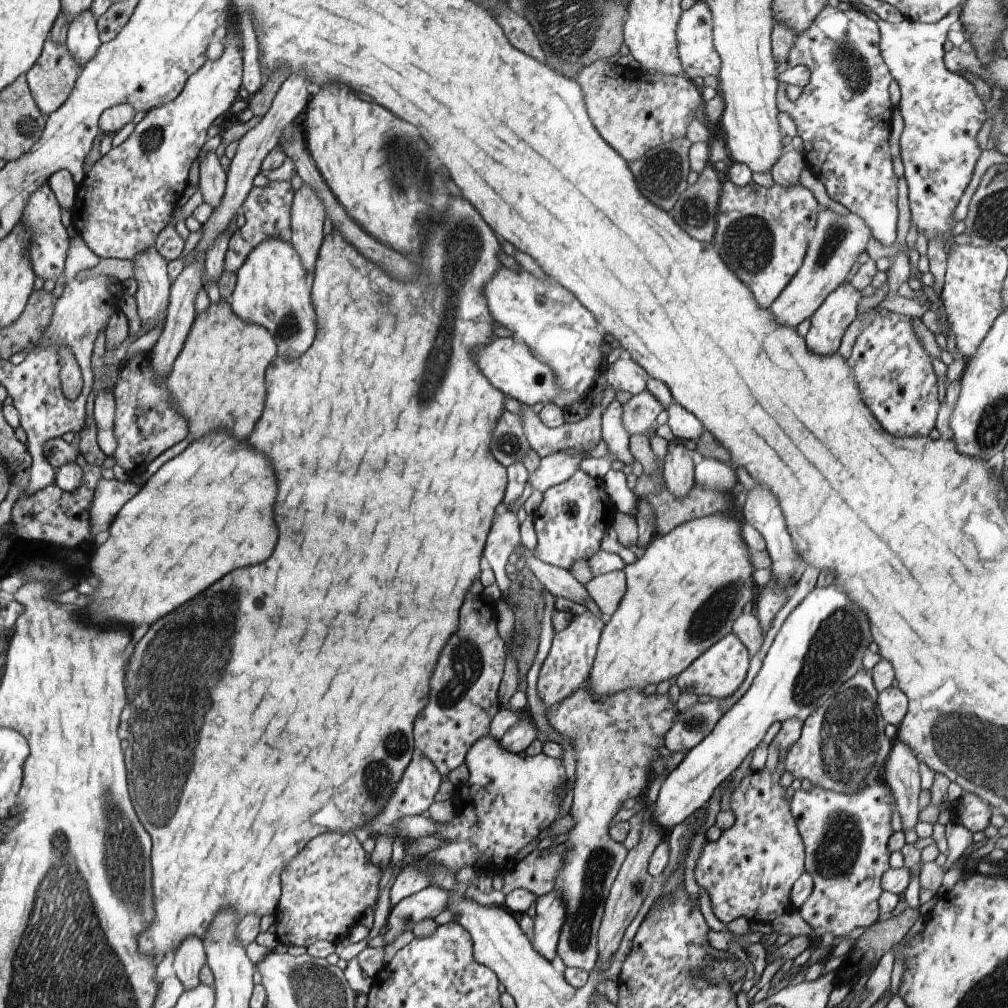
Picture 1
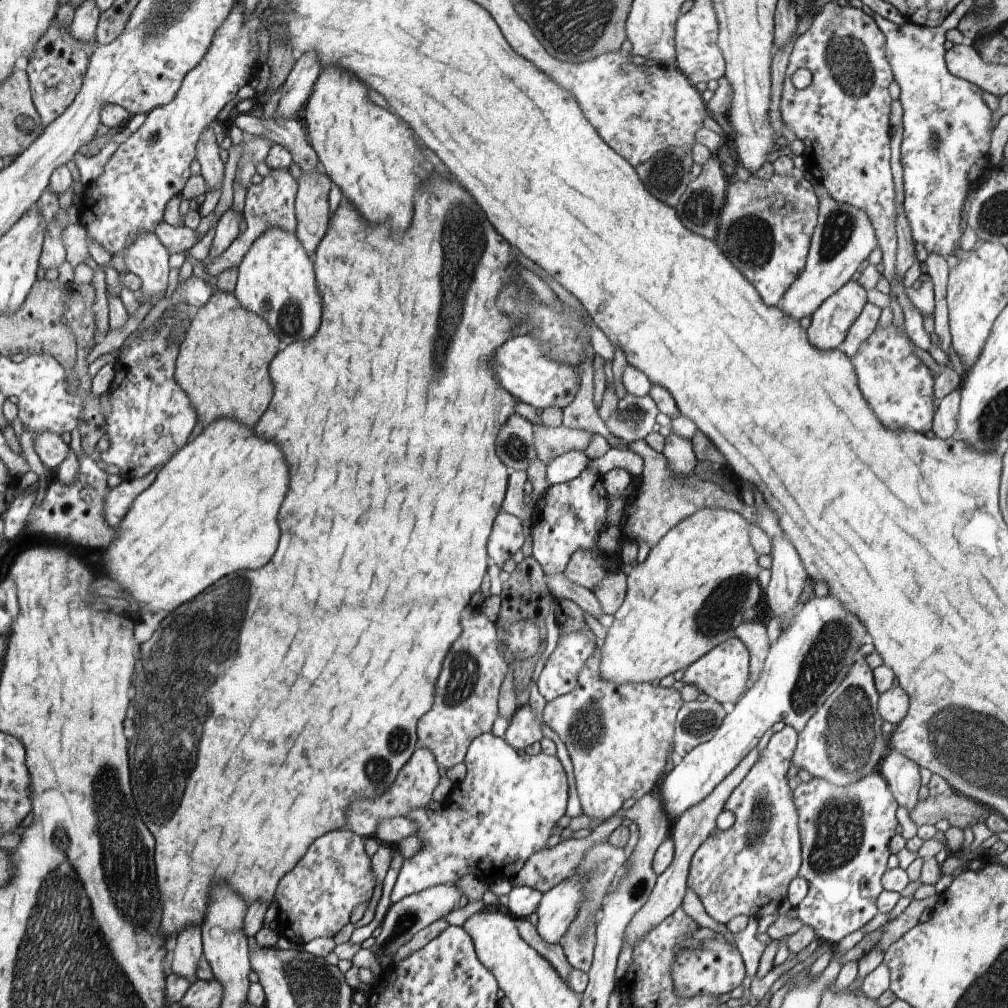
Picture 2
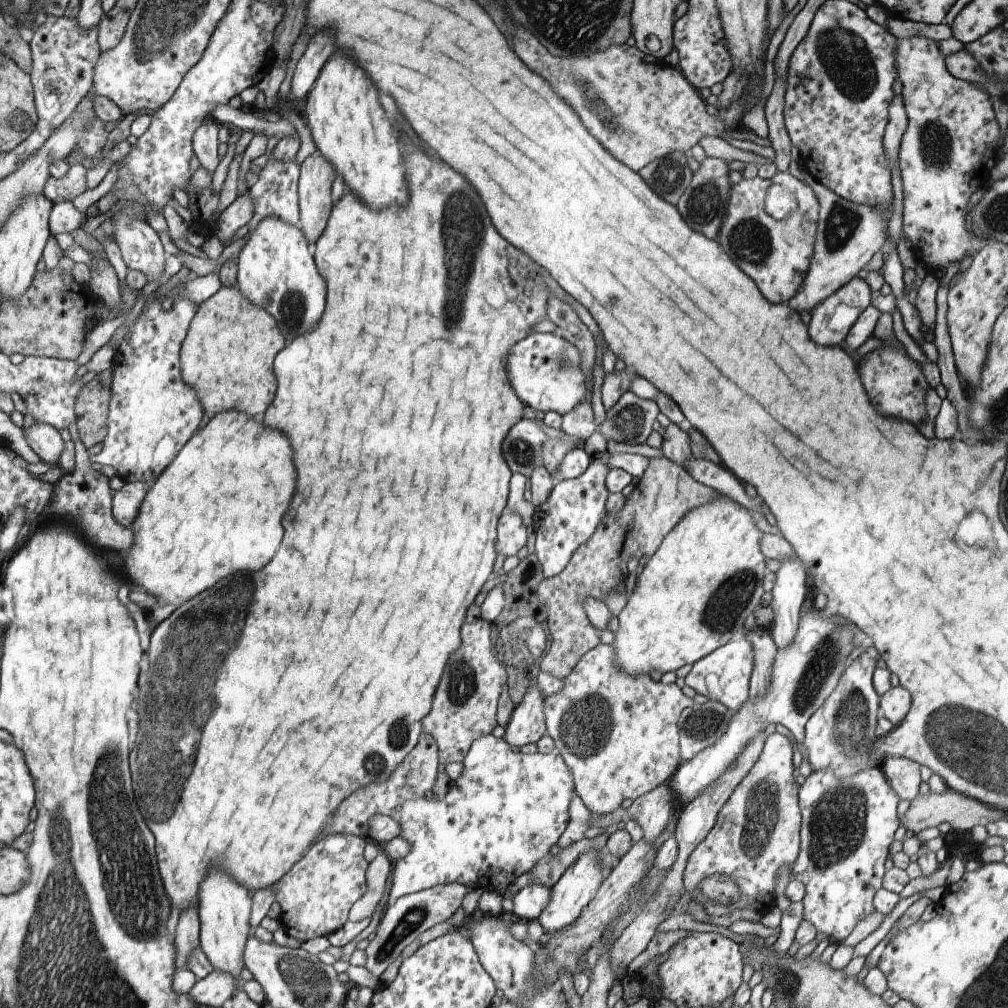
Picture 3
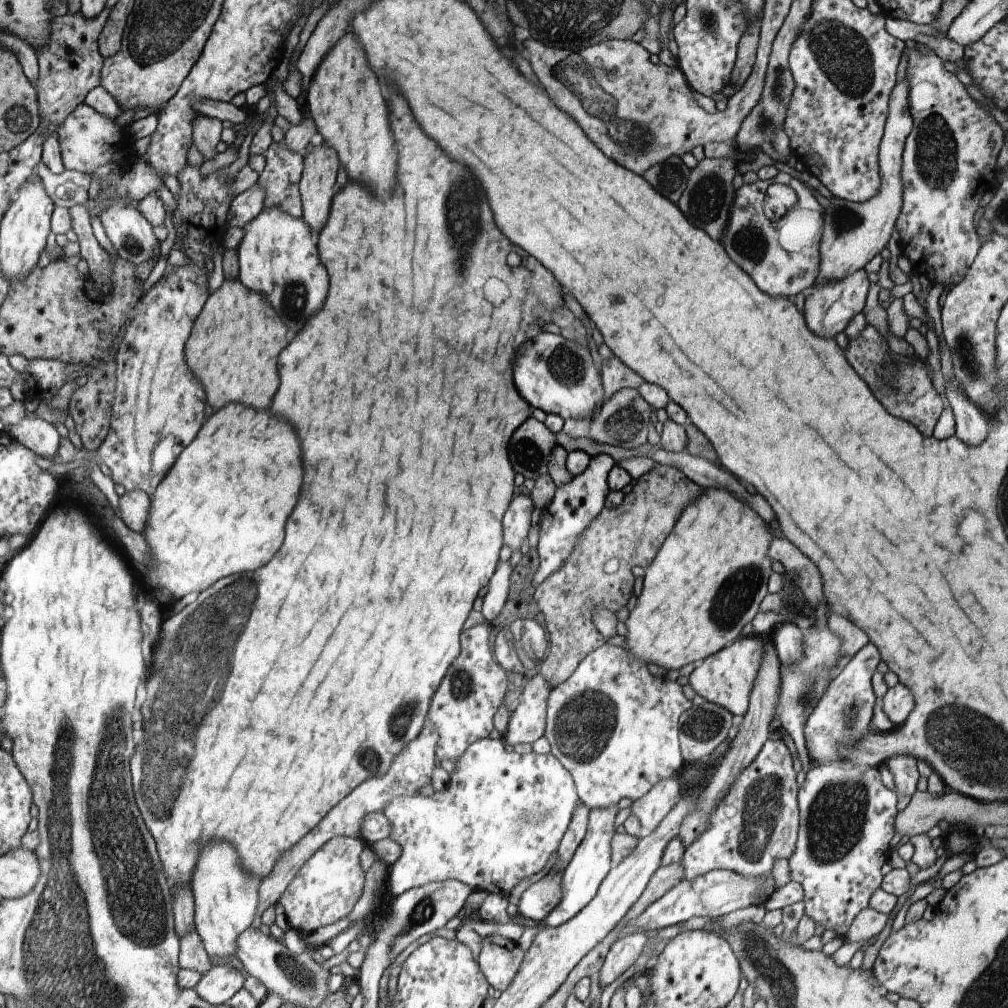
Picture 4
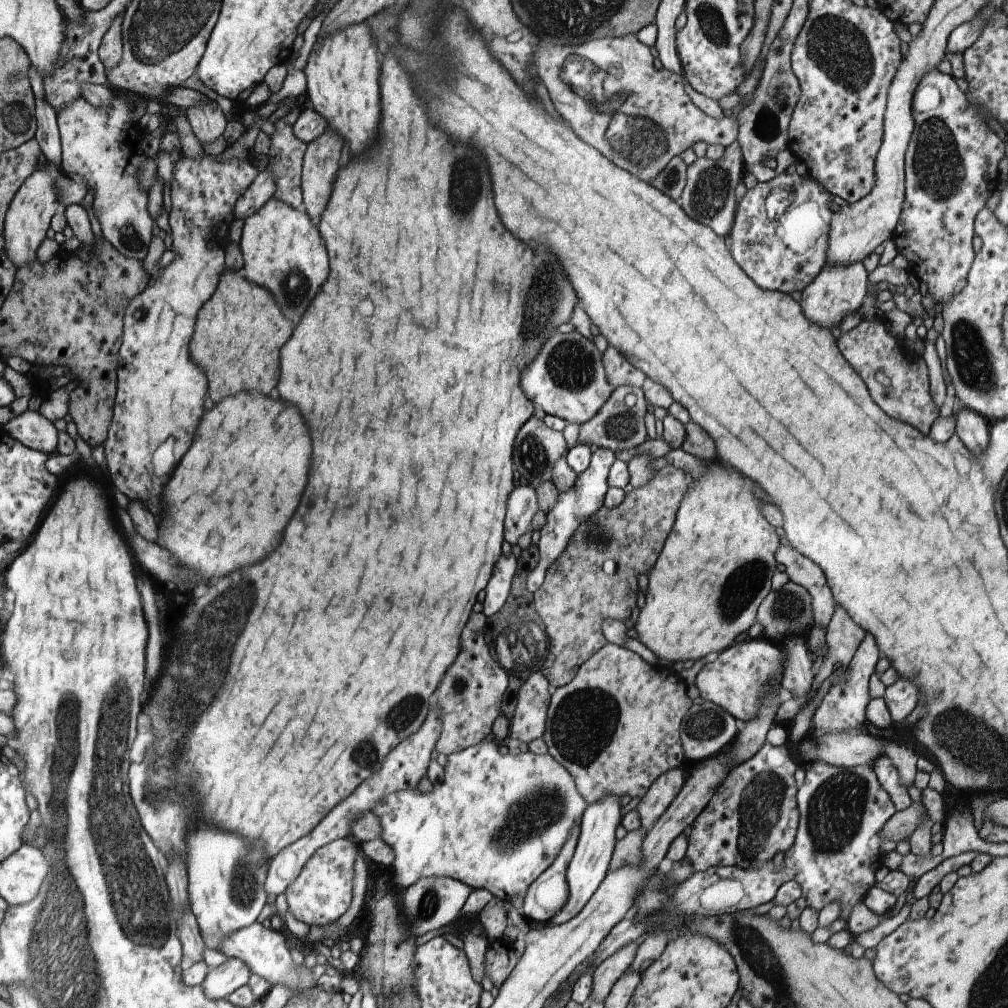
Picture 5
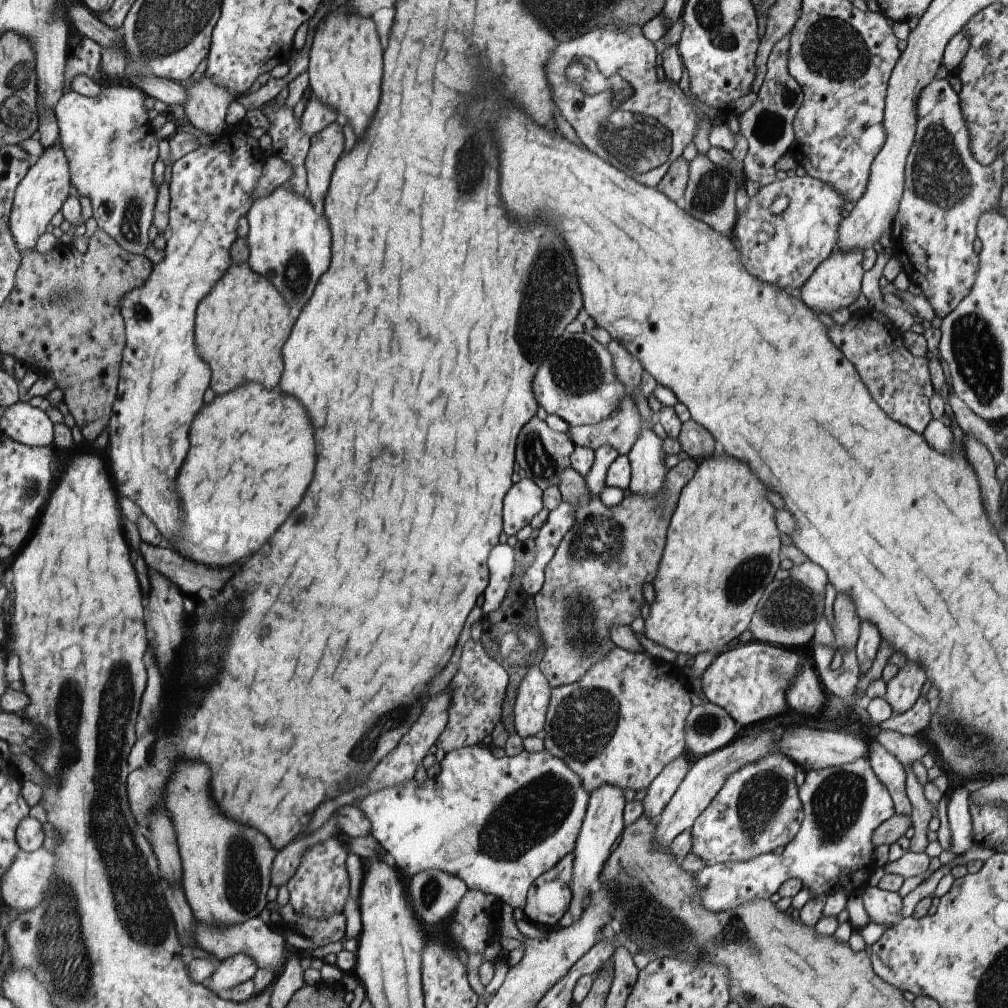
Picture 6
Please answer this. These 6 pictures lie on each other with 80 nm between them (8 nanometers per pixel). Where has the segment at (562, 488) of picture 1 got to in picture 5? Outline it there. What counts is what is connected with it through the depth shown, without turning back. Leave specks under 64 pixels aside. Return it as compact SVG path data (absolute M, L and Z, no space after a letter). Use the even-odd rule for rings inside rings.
M599 448L591 454L591 461L588 468L578 474L575 485L565 493L558 495L556 504L546 512L546 524L540 530L540 539L537 544L539 548L539 561L536 568L527 576L526 582L528 590L535 593L539 586L543 585L547 570L552 566L557 558L565 551L572 535L577 528L588 518L592 518L597 510L602 508L605 494L608 490L607 476L616 457L612 449Z

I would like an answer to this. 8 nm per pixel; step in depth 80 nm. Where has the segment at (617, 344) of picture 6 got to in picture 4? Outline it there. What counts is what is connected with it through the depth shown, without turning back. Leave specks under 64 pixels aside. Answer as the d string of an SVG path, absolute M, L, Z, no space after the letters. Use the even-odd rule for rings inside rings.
M613 355L610 360L603 360L601 381L605 390L604 401L607 401L624 387L636 387L638 379L631 368L628 368L616 355Z

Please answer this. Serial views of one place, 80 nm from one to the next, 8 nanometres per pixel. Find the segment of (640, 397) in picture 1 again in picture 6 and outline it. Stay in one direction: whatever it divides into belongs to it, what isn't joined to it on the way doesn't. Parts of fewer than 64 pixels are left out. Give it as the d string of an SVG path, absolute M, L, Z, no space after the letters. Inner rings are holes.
M625 390L625 397L617 410L608 419L595 425L574 425L569 427L568 434L576 447L586 447L595 451L600 445L608 443L616 447L619 454L628 454L641 429L640 414L632 399L632 390Z

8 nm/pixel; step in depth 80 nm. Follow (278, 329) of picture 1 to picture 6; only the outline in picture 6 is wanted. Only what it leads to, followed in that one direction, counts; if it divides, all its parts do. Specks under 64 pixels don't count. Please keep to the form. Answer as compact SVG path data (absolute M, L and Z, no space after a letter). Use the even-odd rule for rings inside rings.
M284 184L254 201L247 220L248 264L281 291L294 314L300 314L302 306L312 296L318 278L330 264L332 234L327 216L311 203L307 194L295 193Z

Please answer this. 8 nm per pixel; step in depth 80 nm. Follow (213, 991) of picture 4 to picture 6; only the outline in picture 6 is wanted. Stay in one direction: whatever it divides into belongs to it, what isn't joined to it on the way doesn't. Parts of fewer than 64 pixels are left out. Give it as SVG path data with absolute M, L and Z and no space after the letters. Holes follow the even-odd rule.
M238 953L219 962L206 984L217 994L252 979L258 969L257 962L250 955Z

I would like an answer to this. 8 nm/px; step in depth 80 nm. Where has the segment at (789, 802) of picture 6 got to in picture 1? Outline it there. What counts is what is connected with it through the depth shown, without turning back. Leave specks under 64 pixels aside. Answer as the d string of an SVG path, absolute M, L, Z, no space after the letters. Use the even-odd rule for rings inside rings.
M797 718L786 719L771 742L778 748L779 761L774 772L764 767L761 770L744 775L738 786L730 794L730 809L734 813L735 822L727 830L722 830L716 841L706 840L694 870L694 880L700 888L704 888L710 897L710 906L716 918L728 924L742 916L749 922L757 922L761 926L769 926L777 916L793 910L790 893L797 878L805 871L805 846L797 829L791 804L786 799L786 789L780 784L780 778L785 772L785 758L791 746L800 738L803 722Z

